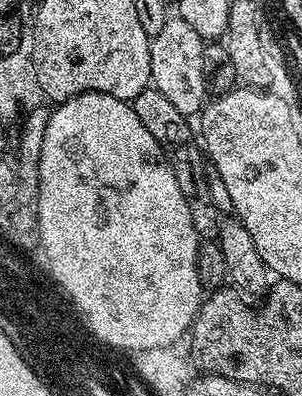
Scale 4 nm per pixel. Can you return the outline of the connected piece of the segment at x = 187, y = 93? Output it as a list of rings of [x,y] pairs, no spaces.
[[[171,16],[164,23],[160,35],[150,38],[150,79],[153,88],[165,95],[176,107],[176,111],[183,113],[190,119],[201,114],[207,104],[208,86],[204,75],[204,55],[202,46],[204,42],[196,31],[184,19],[178,16]]]

